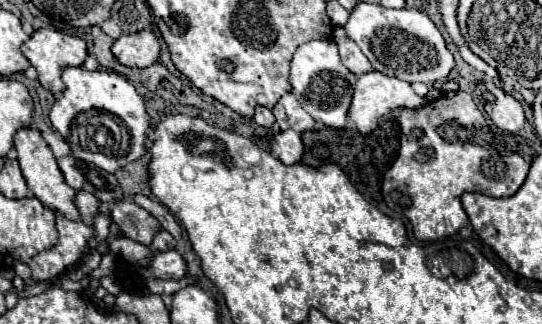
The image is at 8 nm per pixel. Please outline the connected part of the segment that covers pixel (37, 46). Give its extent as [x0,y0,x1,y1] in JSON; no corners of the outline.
[21,28,87,96]

